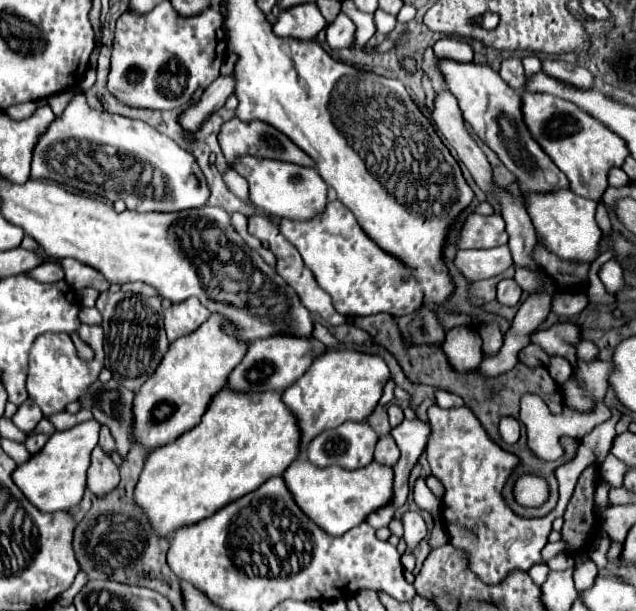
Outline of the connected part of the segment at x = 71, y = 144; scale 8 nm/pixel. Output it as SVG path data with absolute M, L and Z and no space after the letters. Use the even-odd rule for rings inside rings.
M75 92L75 96L69 100L69 106L63 112L63 116L53 120L47 134L35 146L31 176L33 178L55 180L63 186L77 188L77 190L83 190L83 192L91 192L91 194L97 194L101 198L109 198L111 202L123 200L129 210L137 210L137 212L147 212L147 210L179 212L179 210L199 208L209 198L209 188L207 188L205 176L199 170L195 158L187 150L179 148L173 140L159 134L155 128L151 128L149 124L145 124L141 120L131 120L131 118L125 118L125 116L119 116L119 114L109 114L109 112L91 108L85 102L83 92ZM81 146L91 148L93 150L91 156L97 156L97 152L101 152L101 154L121 154L123 158L131 156L135 160L151 164L155 170L161 172L161 176L165 176L167 194L161 196L161 198L125 196L125 168L123 166L105 166L103 162L101 162L101 166L97 166L97 162L95 162L95 168L83 166L81 158L79 158L79 152L77 152L77 150L81 150Z

